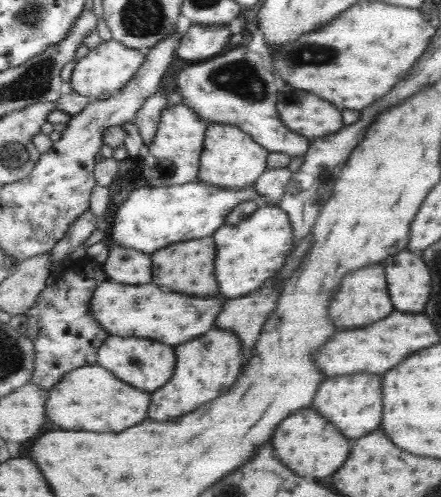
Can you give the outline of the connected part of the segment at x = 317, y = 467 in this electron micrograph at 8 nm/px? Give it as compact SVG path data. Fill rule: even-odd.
M311 408L295 410L295 414L283 418L281 426L275 426L269 444L275 448L275 456L279 458L279 462L283 462L283 466L299 476L313 478L329 476L343 464L349 454L347 438L343 438L325 418L319 418L319 414L315 414Z

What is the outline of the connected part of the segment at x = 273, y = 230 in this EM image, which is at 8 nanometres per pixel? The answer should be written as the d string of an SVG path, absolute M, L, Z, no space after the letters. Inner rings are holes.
M259 205L249 217L235 226L219 226L219 234L211 234L219 242L219 262L215 262L215 274L219 274L219 294L225 298L239 298L255 290L263 280L273 276L285 256L291 250L293 236L286 212L273 205Z

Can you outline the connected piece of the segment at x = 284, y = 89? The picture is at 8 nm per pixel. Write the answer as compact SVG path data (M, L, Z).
M281 86L278 92L275 108L280 121L291 132L313 141L343 126L339 110L329 102L289 86Z

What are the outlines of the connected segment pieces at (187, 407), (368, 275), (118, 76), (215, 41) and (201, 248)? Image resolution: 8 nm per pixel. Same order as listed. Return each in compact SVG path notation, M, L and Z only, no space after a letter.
M207 330L207 334L203 334L201 338L176 345L174 349L178 355L178 364L174 376L165 386L152 393L149 418L153 418L153 421L167 422L185 416L229 389L241 368L239 344L241 339L234 331Z
M379 264L375 266L363 266L359 270L351 270L341 278L339 284L339 294L335 294L329 302L329 320L337 330L345 330L345 328L357 328L357 326L365 326L371 324L379 318L385 318L393 306L389 302L387 296L387 288L385 288L385 278L383 278L383 268Z
M107 37L102 44L92 49L85 58L78 59L69 84L72 90L78 92L81 96L101 99L109 94L116 94L119 90L125 88L145 62L146 54L139 52L139 49L133 49L111 37Z
M192 23L188 31L182 37L179 37L176 54L181 56L183 60L196 60L198 62L217 56L225 48L225 44L227 44L229 30L225 28L225 25L227 24L212 26Z
M211 238L174 243L153 254L152 280L159 286L167 286L169 290L179 290L185 294L199 294L201 298L217 296L217 284L213 278L213 258L215 258L215 246Z

